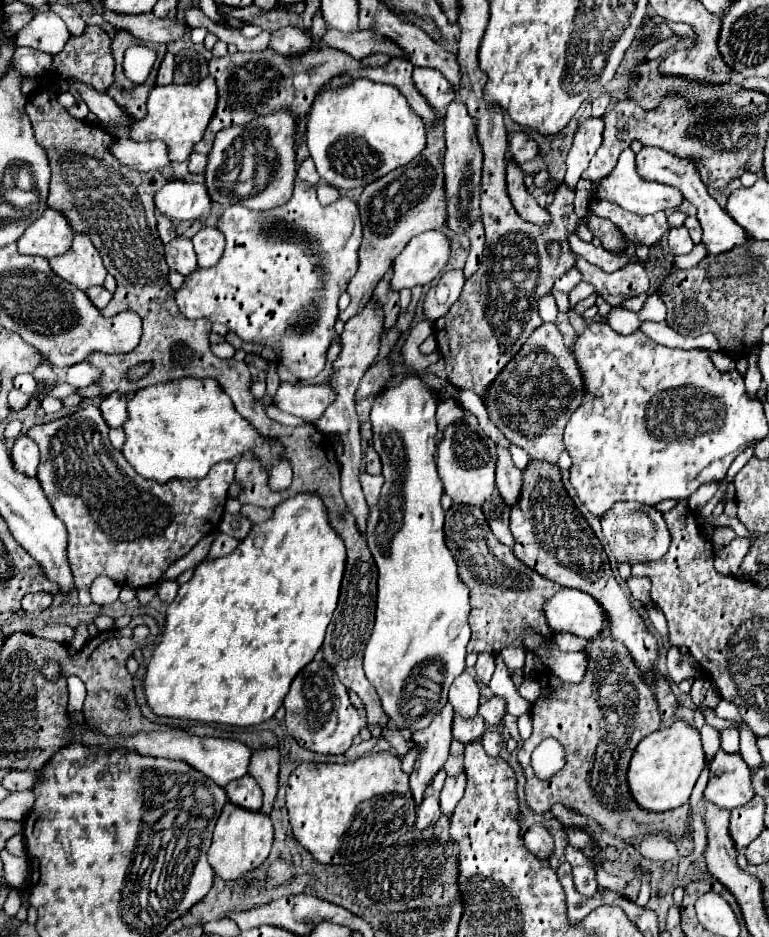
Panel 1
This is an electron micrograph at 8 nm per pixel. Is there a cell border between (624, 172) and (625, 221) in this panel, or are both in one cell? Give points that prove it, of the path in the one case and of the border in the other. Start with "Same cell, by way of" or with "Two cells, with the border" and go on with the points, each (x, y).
Two cells, with the border (593, 198), (608, 200), (629, 212), (640, 215), (656, 214), (658, 211), (667, 212)

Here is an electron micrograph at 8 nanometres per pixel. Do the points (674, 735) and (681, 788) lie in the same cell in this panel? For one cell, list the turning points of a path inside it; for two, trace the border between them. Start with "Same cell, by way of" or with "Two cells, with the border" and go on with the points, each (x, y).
Same cell, by way of (679, 762)

